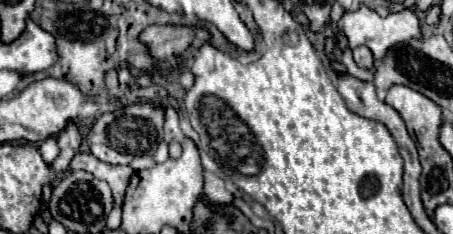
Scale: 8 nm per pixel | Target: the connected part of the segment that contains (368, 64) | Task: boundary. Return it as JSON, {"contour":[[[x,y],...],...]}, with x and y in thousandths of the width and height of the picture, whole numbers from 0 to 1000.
{"contour":[[[790,197],[790,205],[781,214],[781,265],[786,265],[795,291],[817,299],[817,291],[821,291],[821,222],[817,222],[808,197]]]}

